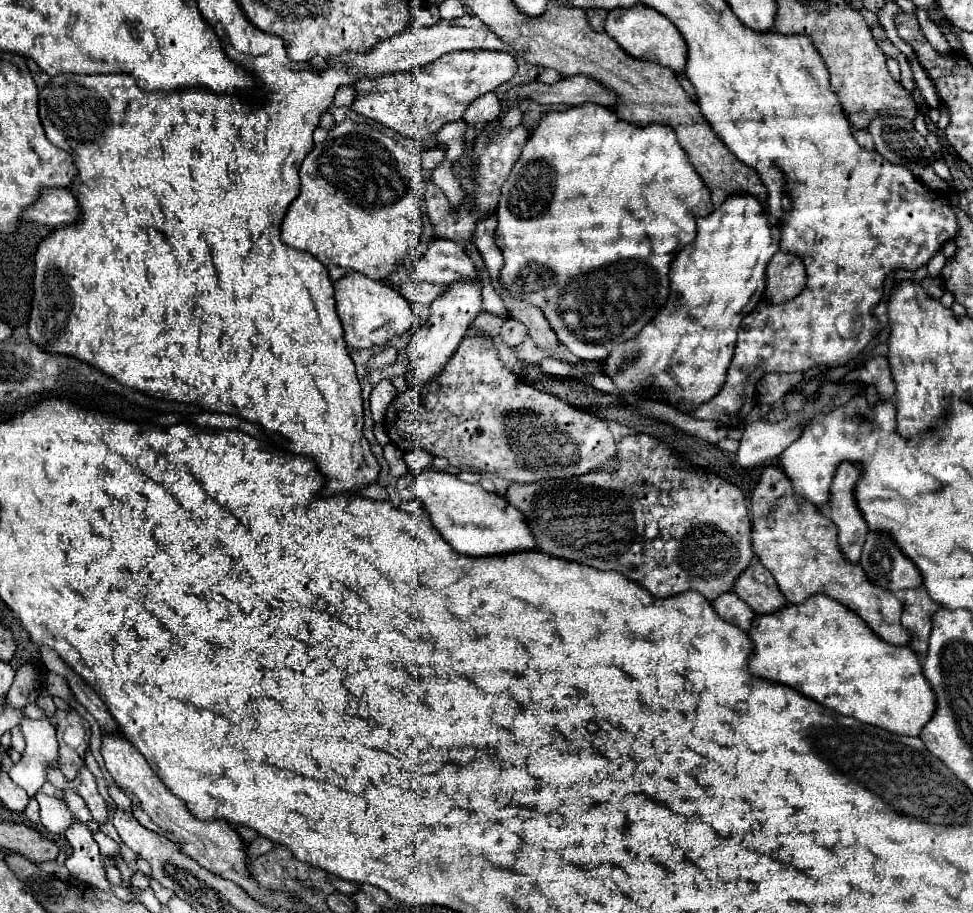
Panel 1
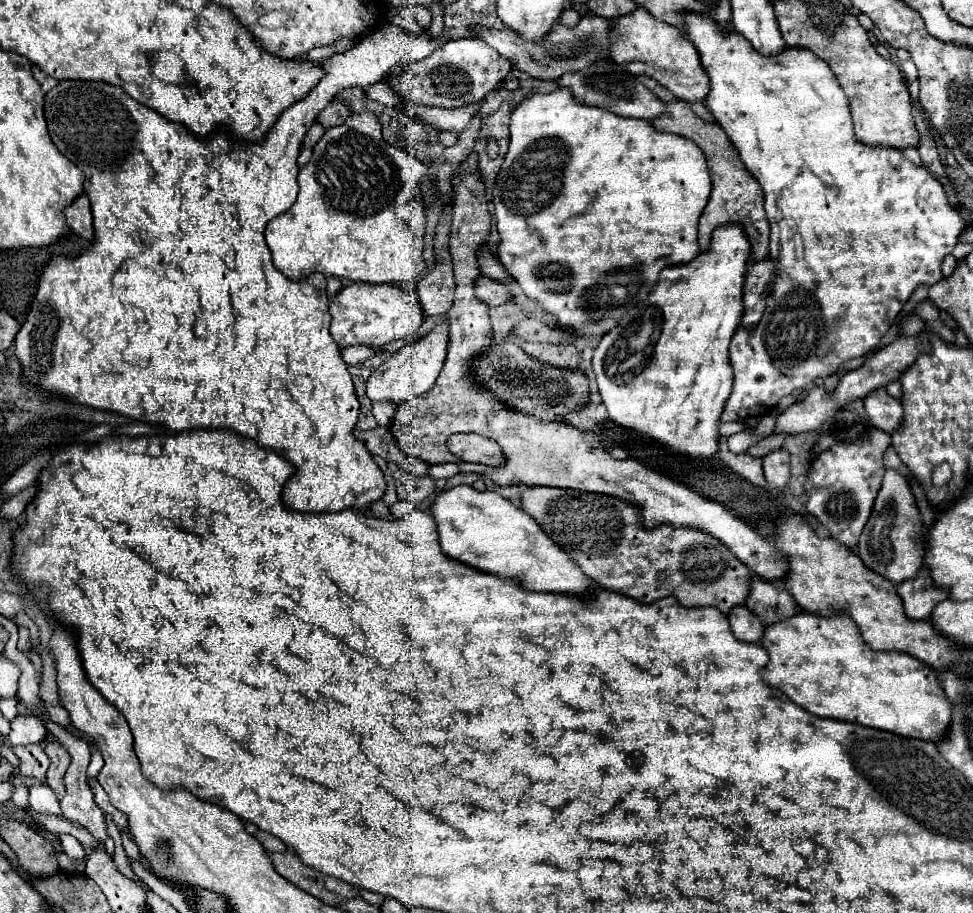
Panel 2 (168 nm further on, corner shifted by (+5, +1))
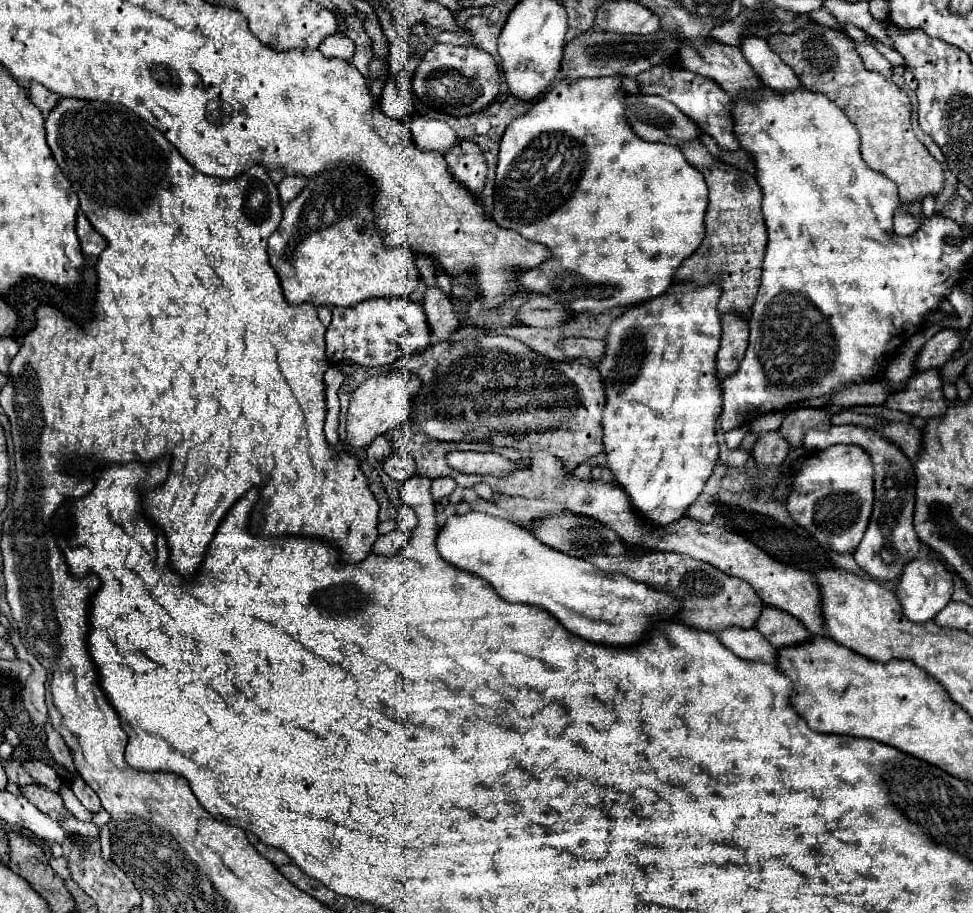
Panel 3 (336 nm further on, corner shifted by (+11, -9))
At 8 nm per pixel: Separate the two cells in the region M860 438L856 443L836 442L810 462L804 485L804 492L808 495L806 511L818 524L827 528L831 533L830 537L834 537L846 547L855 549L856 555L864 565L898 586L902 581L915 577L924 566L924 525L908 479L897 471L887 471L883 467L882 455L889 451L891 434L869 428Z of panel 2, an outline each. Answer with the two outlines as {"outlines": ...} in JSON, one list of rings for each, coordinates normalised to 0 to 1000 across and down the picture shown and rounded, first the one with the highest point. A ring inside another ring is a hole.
{"outlines":[[[[893,469],[883,484],[859,484],[831,508],[826,539],[830,542],[828,560],[850,578],[853,588],[865,597],[880,601],[897,552],[906,531],[911,513],[906,498],[914,494],[916,475]]],[[[911,515],[895,565],[885,583],[879,601],[880,608],[888,619],[920,642],[940,632],[950,620],[948,594],[950,575],[938,542],[931,522],[922,516]]]]}

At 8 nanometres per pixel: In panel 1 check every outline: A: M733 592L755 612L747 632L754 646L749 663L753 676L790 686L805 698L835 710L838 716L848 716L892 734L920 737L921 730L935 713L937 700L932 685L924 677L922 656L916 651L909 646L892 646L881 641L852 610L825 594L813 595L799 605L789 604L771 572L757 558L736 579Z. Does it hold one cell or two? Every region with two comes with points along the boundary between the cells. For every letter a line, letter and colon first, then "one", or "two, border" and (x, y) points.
A: two, border (789, 604), (771, 613), (755, 615)

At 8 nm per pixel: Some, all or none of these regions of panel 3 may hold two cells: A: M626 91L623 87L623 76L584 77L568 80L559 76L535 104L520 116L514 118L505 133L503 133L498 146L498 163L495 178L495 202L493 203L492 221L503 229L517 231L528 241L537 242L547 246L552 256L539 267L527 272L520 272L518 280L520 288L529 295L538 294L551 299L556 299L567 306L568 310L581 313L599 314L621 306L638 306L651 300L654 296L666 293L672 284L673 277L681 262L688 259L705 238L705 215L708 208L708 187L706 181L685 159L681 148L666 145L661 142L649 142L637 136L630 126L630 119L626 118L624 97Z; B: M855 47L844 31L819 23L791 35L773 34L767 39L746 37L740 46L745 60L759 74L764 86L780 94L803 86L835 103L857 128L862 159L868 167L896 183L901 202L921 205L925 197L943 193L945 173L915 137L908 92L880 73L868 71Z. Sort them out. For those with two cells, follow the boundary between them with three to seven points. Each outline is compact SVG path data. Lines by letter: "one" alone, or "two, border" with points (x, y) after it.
A: one
B: two, border (767, 39), (770, 48), (792, 70), (802, 85)

